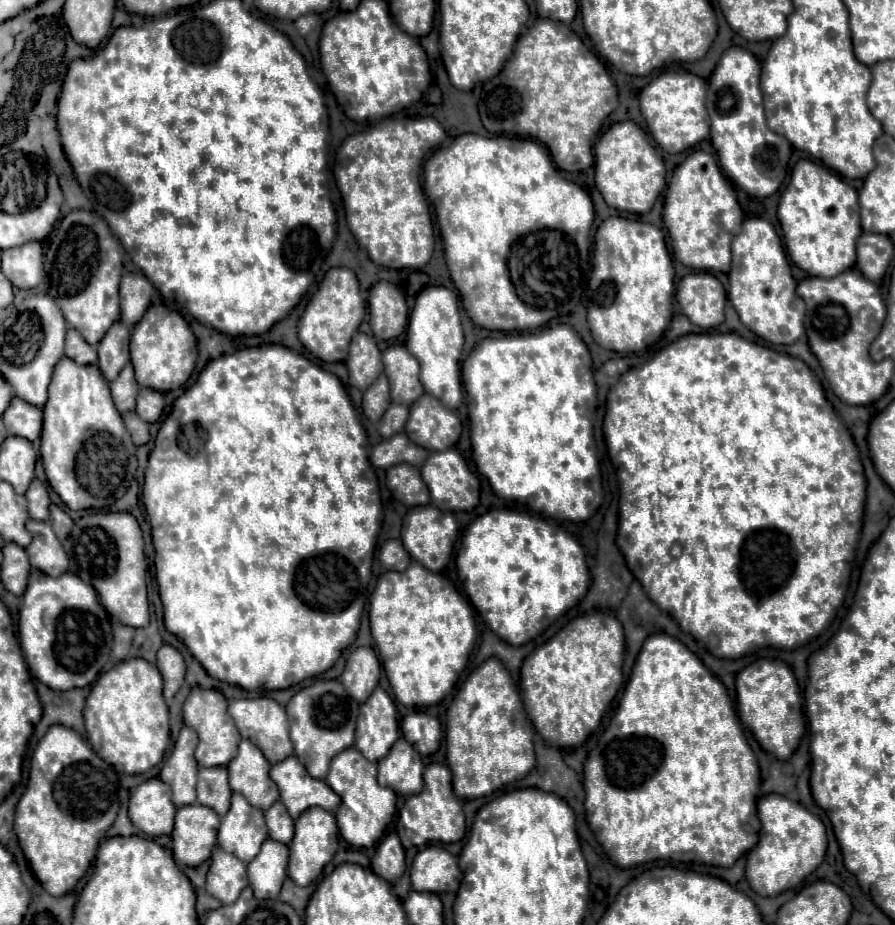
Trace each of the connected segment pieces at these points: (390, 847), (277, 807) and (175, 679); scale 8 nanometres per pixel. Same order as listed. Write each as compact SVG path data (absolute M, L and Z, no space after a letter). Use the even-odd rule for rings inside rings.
M388 833L376 847L376 855L372 859L372 871L382 879L394 883L404 873L404 847L398 835Z
M276 801L264 813L264 817L266 817L266 825L268 825L270 839L276 839L280 843L290 843L290 839L294 835L294 821L288 815L286 807L280 801Z
M162 645L158 649L156 667L164 679L164 697L172 699L178 693L178 689L182 687L184 673L186 673L186 665L184 665L180 651L174 649L172 645Z

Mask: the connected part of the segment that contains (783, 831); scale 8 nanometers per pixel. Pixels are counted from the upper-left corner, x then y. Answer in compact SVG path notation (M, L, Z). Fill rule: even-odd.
M776 793L760 797L758 817L762 829L758 845L748 853L746 879L758 895L774 897L786 889L796 887L806 875L810 875L822 863L828 847L826 829L824 823L806 807Z

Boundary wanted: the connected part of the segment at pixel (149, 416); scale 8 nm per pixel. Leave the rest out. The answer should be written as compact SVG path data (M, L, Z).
M140 389L136 401L136 413L140 415L140 419L144 419L146 423L154 423L160 419L162 411L164 411L162 393L154 389Z

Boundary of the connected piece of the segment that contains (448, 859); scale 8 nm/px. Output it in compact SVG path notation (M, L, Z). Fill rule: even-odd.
M438 845L424 847L412 861L410 881L414 891L456 893L460 879L458 859Z

